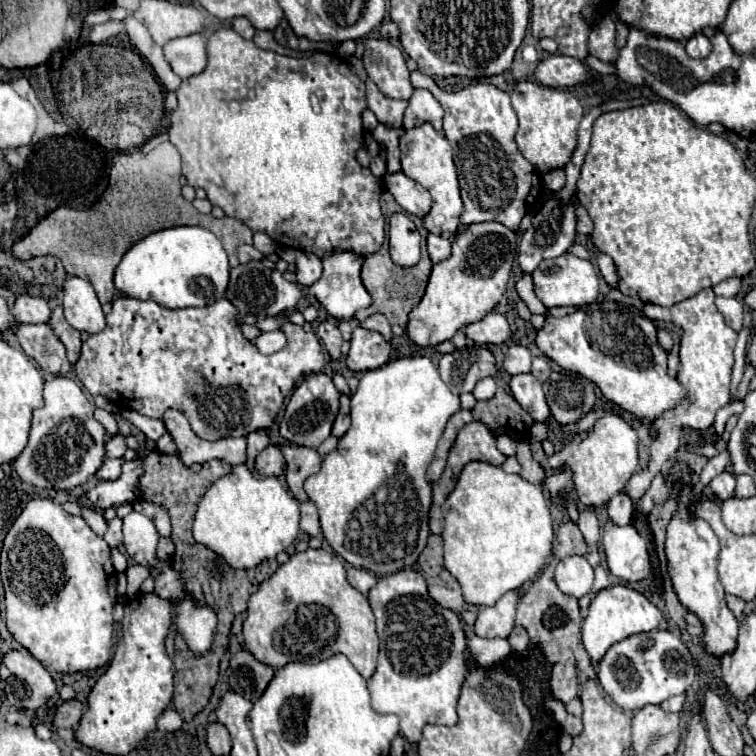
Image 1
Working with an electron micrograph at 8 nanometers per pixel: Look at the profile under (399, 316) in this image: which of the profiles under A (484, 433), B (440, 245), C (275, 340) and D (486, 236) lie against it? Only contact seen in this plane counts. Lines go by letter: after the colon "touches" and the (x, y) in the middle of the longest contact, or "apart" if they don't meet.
A: apart
B: touches (430, 258)
C: apart
D: touches (421, 297)

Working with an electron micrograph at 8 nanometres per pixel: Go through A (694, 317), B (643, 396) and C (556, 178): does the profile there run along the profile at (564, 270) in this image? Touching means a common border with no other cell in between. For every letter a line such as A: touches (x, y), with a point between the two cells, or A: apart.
A: apart
B: touches (589, 304)
C: apart

